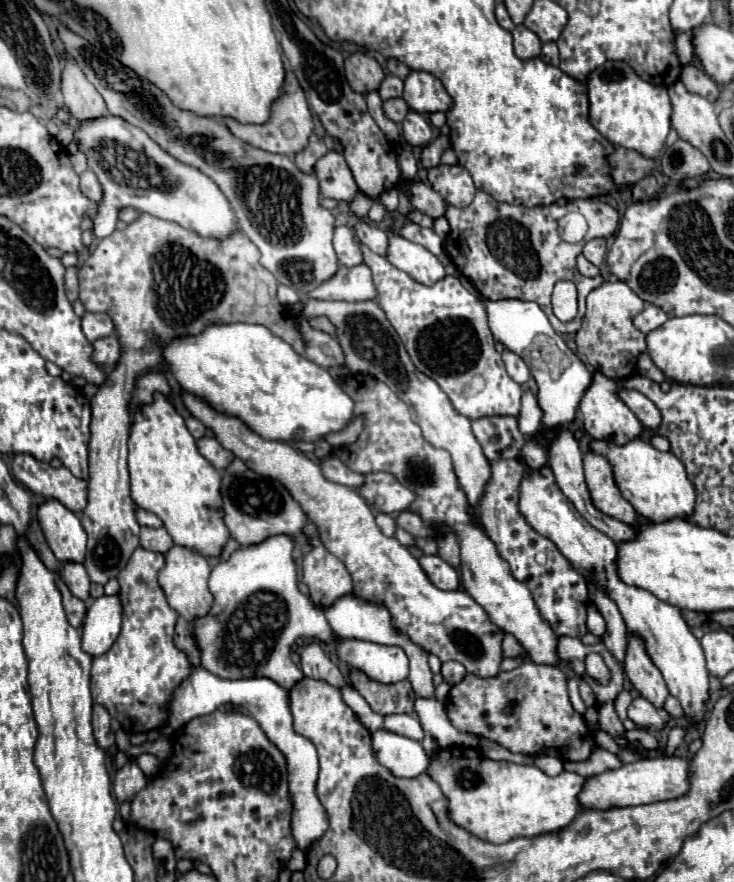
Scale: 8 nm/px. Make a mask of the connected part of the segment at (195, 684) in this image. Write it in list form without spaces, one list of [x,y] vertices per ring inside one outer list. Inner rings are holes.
[[[194,664],[192,676],[176,688],[172,694],[172,716],[168,718],[168,726],[162,728],[164,734],[172,734],[180,730],[184,724],[198,716],[206,716],[214,712],[220,704],[236,704],[244,706],[250,716],[262,726],[266,736],[280,748],[280,752],[286,756],[288,762],[288,780],[290,780],[290,792],[294,802],[294,814],[292,814],[292,836],[296,836],[296,844],[300,850],[308,850],[314,842],[318,842],[324,832],[328,830],[328,812],[322,806],[318,794],[316,794],[316,780],[318,780],[318,752],[316,746],[300,736],[294,730],[294,720],[290,714],[290,696],[288,690],[282,688],[278,682],[270,678],[242,678],[242,680],[224,680],[220,676],[210,674],[200,664]]]

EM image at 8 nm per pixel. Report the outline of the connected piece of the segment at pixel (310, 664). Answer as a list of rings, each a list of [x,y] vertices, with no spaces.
[[[310,642],[310,644],[300,646],[298,654],[300,654],[300,666],[302,666],[304,676],[328,680],[330,684],[336,684],[338,688],[348,684],[348,680],[344,678],[340,668],[324,654],[324,650],[320,648],[318,642]]]

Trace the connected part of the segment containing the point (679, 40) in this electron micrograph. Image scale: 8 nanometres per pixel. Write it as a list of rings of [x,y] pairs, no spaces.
[[[678,34],[676,36],[676,52],[678,52],[678,58],[682,64],[692,64],[692,60],[696,58],[694,54],[694,42],[692,42],[692,34]]]

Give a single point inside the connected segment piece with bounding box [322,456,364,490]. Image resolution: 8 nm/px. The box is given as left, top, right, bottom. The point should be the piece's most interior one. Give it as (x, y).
(334, 470)

